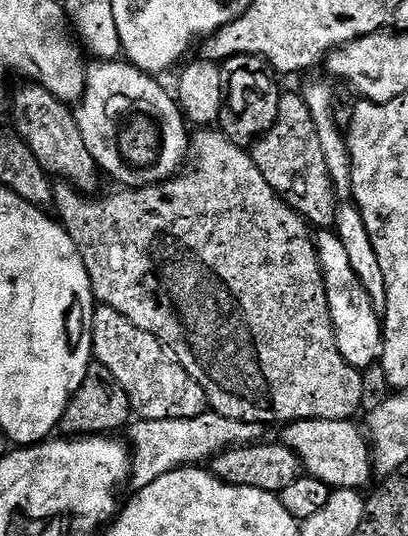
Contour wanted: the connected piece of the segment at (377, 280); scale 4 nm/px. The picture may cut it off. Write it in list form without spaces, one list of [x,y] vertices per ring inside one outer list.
[[[320,81],[312,83],[305,87],[302,103],[308,107],[309,114],[312,115],[313,123],[316,125],[321,150],[324,152],[325,165],[328,167],[335,193],[338,194],[339,200],[344,201],[339,204],[337,210],[335,232],[344,245],[344,251],[348,251],[348,260],[352,263],[352,271],[356,271],[356,279],[360,279],[364,291],[368,291],[368,299],[372,299],[375,309],[380,311],[386,305],[384,274],[380,272],[380,262],[376,260],[376,247],[372,247],[367,228],[364,227],[362,213],[353,202],[346,203],[352,195],[349,142],[343,130],[335,122],[331,101],[332,90],[329,84],[326,85]]]

